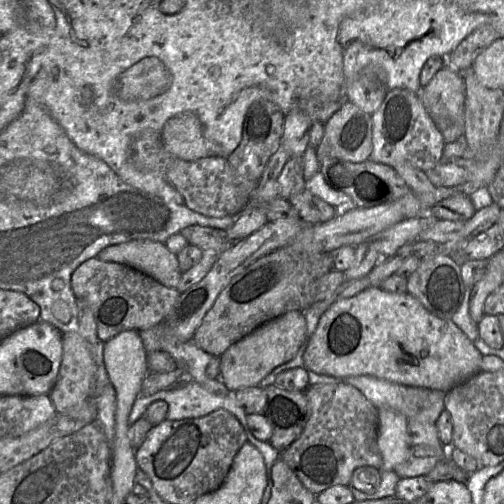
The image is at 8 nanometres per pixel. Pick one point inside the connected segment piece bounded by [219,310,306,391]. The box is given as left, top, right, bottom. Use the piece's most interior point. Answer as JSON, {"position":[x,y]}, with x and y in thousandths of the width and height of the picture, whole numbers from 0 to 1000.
{"position":[490,720]}

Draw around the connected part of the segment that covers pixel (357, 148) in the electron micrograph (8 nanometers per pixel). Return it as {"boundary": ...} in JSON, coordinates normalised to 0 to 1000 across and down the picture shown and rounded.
{"boundary":[[[690,198],[643,244],[643,268],[625,294],[637,319],[659,310],[722,321],[740,298],[738,230]]]}

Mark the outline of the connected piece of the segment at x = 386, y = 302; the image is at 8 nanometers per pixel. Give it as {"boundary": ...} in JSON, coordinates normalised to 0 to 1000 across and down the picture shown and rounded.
{"boundary":[[[730,569],[700,589],[663,599],[633,631],[601,704],[603,726],[629,742],[663,748],[734,744],[780,760],[847,768],[881,782],[954,734],[958,706],[895,635],[849,617],[821,587]]]}

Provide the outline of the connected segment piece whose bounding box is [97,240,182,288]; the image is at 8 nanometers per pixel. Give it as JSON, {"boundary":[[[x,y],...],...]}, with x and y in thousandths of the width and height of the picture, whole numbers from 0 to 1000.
{"boundary":[[[260,476],[220,486],[192,512],[256,528],[337,571],[351,571],[361,550],[351,508],[313,478]]]}

